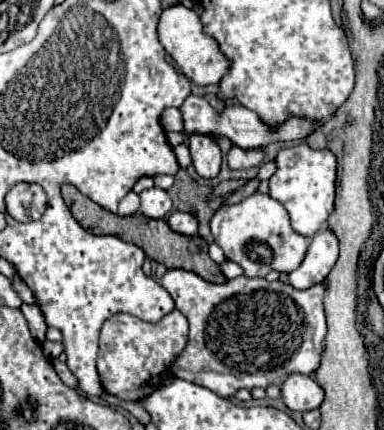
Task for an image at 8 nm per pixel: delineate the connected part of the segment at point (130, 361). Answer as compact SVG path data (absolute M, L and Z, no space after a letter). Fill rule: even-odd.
M179 310L165 314L165 318L161 318L157 324L143 322L131 314L111 316L101 328L97 358L97 370L105 392L121 400L141 400L149 396L163 384L171 364L181 354L181 350L185 350L187 336L189 324Z

